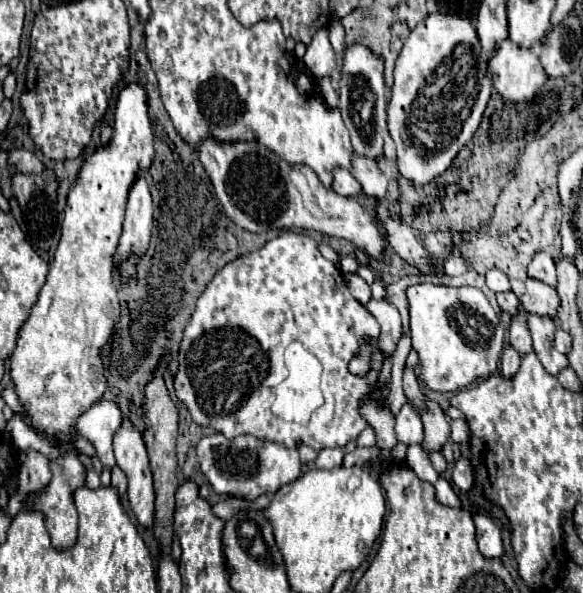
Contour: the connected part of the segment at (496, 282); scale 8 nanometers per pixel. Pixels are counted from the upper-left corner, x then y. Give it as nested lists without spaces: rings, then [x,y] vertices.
[[[491,269],[491,271],[487,273],[487,287],[489,287],[491,291],[495,291],[495,293],[499,293],[499,291],[509,291],[509,289],[511,289],[507,275],[505,275],[503,271],[499,271],[499,269]]]

